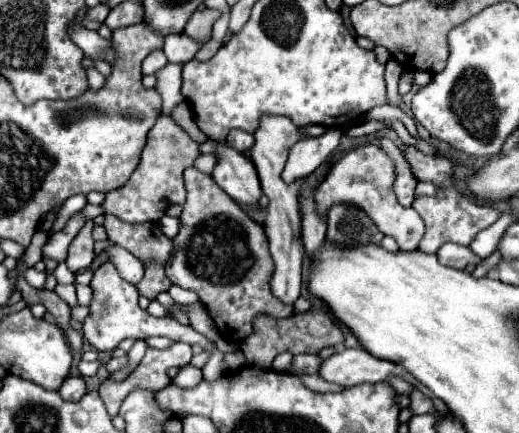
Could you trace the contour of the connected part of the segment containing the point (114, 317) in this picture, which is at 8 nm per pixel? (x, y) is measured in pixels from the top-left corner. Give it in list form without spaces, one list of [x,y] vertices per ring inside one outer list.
[[[111,263],[101,265],[91,281],[91,289],[93,289],[93,303],[91,303],[91,313],[85,319],[83,331],[85,331],[85,339],[97,349],[97,351],[113,351],[123,339],[147,339],[147,337],[155,337],[155,335],[163,335],[169,337],[173,341],[183,341],[183,343],[199,343],[205,351],[211,351],[211,359],[207,361],[207,365],[201,369],[203,371],[203,379],[205,381],[215,381],[217,377],[225,375],[227,365],[221,359],[223,353],[219,353],[215,349],[213,343],[209,343],[203,335],[199,335],[197,331],[193,331],[191,327],[183,327],[179,325],[175,319],[171,317],[151,317],[147,311],[143,311],[139,307],[139,293],[137,287],[127,283],[125,279],[121,279],[121,275],[117,273],[117,269]]]

